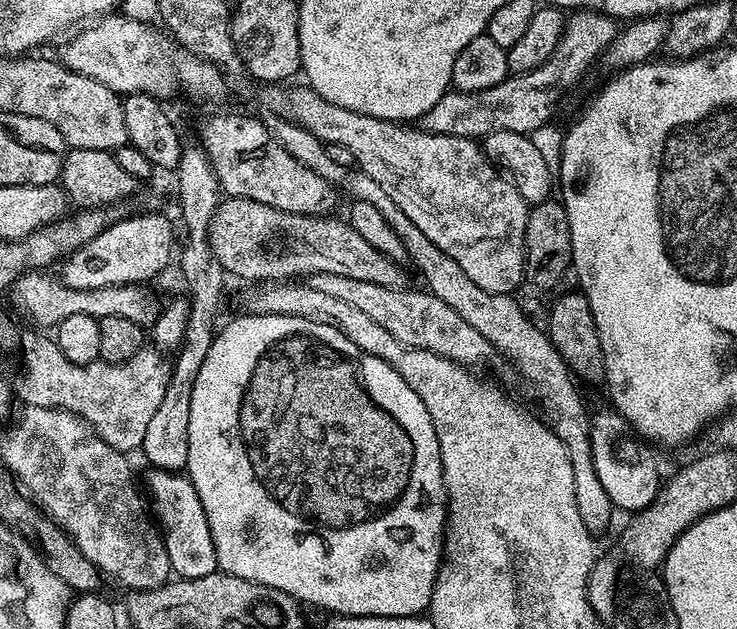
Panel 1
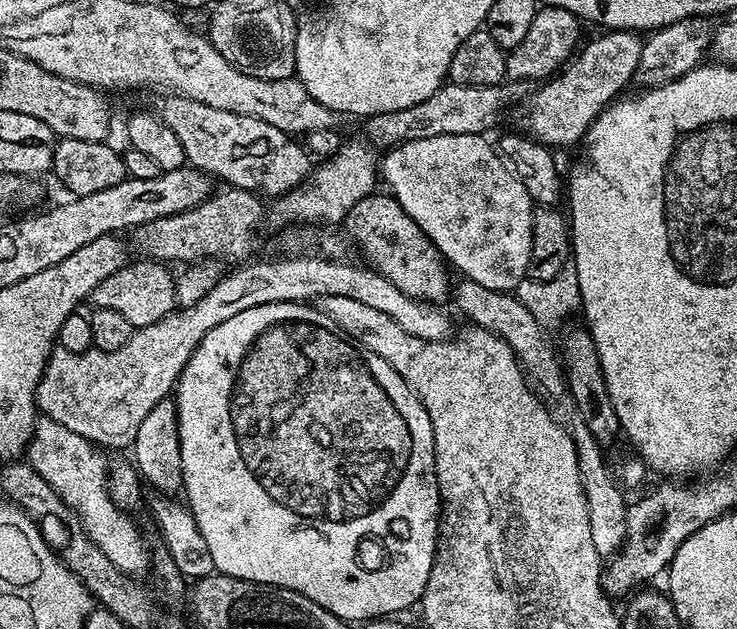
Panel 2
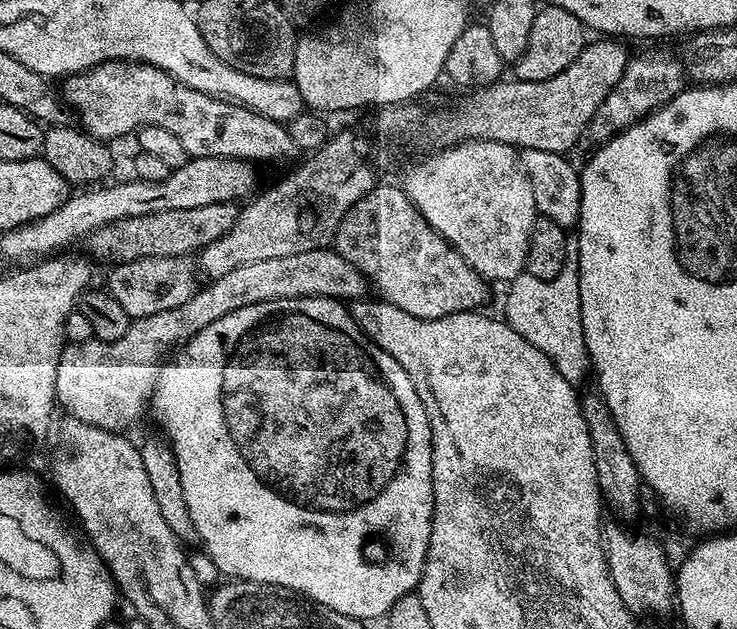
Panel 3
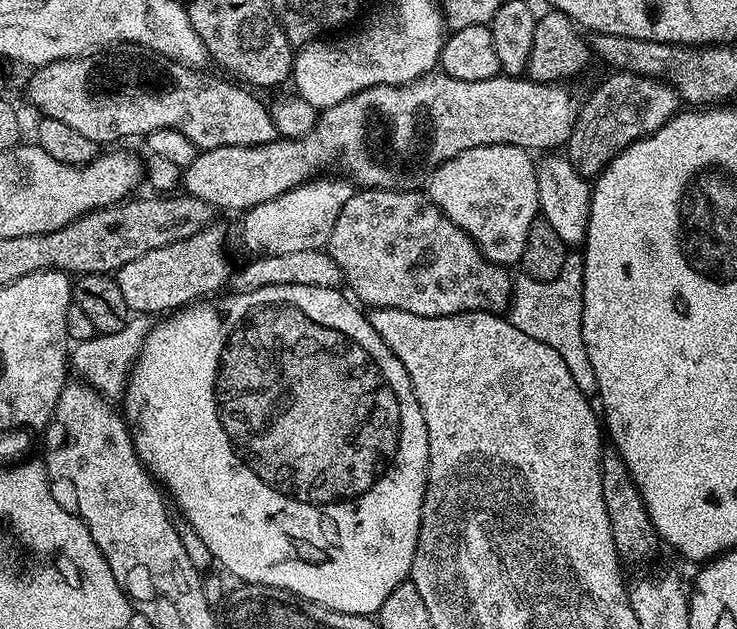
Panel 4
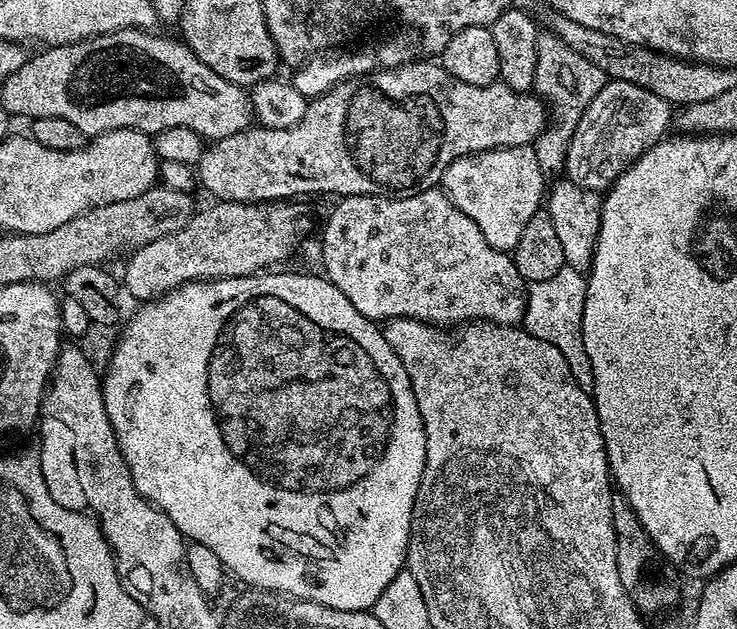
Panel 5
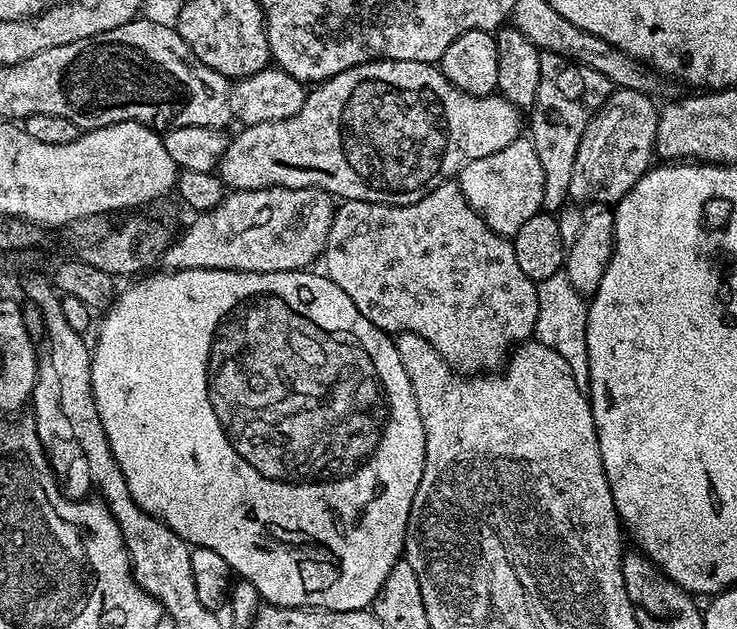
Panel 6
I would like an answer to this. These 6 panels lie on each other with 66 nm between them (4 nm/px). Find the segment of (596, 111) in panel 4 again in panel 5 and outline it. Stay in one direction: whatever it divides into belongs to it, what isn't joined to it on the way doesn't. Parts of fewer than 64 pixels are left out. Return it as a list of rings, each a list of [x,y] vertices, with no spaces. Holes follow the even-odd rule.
[[[609,80],[602,90],[598,90],[594,102],[586,106],[586,114],[578,122],[574,130],[574,138],[570,138],[570,146],[566,150],[566,162],[563,175],[570,182],[582,186],[591,192],[607,193],[615,184],[616,179],[630,167],[644,152],[650,151],[659,140],[669,135],[674,124],[674,106],[666,102],[666,98],[658,98],[650,90],[642,90],[630,82],[621,80]]]

